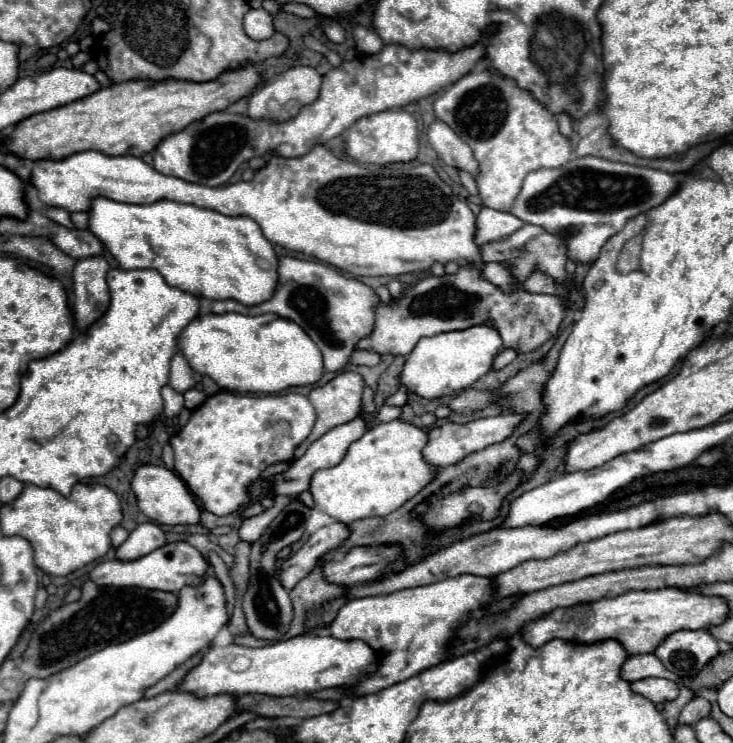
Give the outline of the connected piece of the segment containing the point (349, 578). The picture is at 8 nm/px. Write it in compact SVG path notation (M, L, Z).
M373 546L373 548L353 548L339 562L325 562L323 574L329 582L341 586L355 586L377 580L383 570L397 558L399 546Z

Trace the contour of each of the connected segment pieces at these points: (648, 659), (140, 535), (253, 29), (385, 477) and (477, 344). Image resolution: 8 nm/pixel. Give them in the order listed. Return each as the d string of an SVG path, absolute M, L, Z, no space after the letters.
M635 654L635 656L627 656L625 664L621 666L621 678L627 682L635 682L635 680L643 680L643 678L667 678L667 680L679 680L673 672L669 672L655 654Z
M145 522L145 524L139 524L129 534L129 538L117 548L117 558L119 560L137 560L161 546L165 546L165 532L157 524Z
M251 8L243 18L243 28L245 28L247 36L253 40L265 40L275 32L273 30L273 18L263 8L257 8L257 10Z
M391 420L387 424L369 428L349 446L347 454L337 466L317 470L311 476L309 492L315 500L315 508L327 512L343 524L391 514L411 500L435 476L435 468L429 468L421 456L425 444L427 434L403 420Z
M467 328L465 332L445 332L431 338L421 338L407 356L399 374L399 384L421 398L433 400L451 396L457 390L469 388L477 378L491 370L493 358L501 352L501 336L493 328Z

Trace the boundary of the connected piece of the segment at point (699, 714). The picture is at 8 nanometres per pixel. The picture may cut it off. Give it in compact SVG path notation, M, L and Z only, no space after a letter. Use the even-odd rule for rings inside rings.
M695 696L689 704L685 704L685 708L681 710L681 716L679 716L679 724L689 724L693 726L697 720L709 716L711 712L711 702L707 702L705 698L701 696Z

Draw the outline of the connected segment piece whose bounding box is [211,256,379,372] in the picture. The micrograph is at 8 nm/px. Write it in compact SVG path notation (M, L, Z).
M291 256L279 258L277 268L277 286L269 300L257 306L245 306L237 300L215 300L211 304L211 312L225 314L225 312L239 312L247 316L267 314L273 312L281 318L287 318L299 324L317 344L323 354L323 366L329 372L339 372L349 364L351 354L355 352L357 340L369 336L373 330L373 308L377 306L377 294L359 280L345 278L335 268L313 262L313 260L299 260Z

